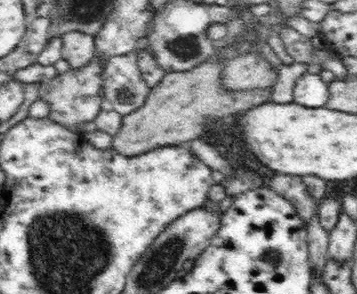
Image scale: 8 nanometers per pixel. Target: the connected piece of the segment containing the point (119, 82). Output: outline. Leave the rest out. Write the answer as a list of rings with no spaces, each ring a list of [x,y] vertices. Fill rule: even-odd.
[[[133,50],[125,55],[110,57],[103,67],[101,76],[105,107],[122,116],[139,109],[150,92],[137,60],[138,53]]]

